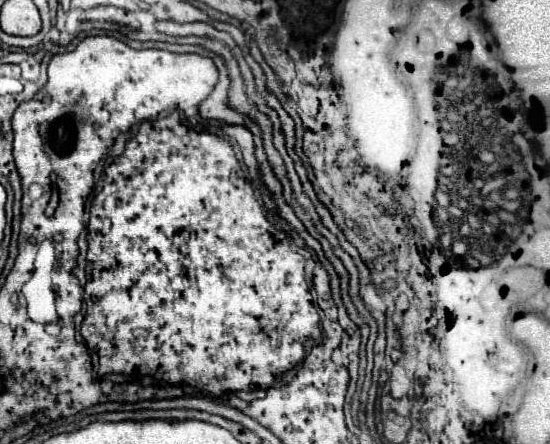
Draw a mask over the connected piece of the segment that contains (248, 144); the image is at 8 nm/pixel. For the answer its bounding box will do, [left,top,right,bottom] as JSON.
[227,124,261,182]

